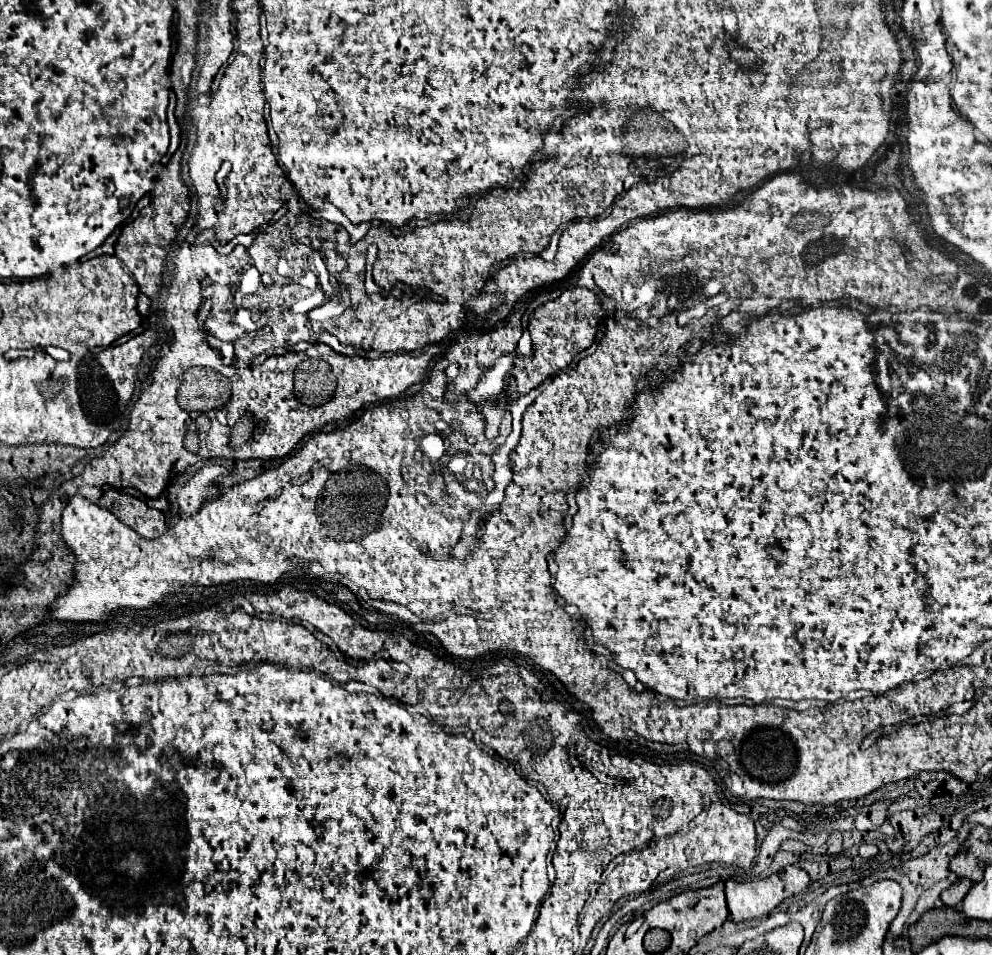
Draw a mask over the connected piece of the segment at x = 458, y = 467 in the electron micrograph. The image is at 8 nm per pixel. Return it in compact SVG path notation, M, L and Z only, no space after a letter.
M455 455L450 458L448 465L446 467L448 468L450 475L457 475L462 474L465 470L467 464L466 457L462 455Z

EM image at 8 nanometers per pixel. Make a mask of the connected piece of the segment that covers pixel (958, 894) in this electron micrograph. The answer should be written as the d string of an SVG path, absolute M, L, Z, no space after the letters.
M958 879L954 885L950 885L946 891L940 893L940 899L942 899L944 905L956 907L956 905L966 897L966 893L968 893L970 887L972 887L972 881L968 881L968 879Z

